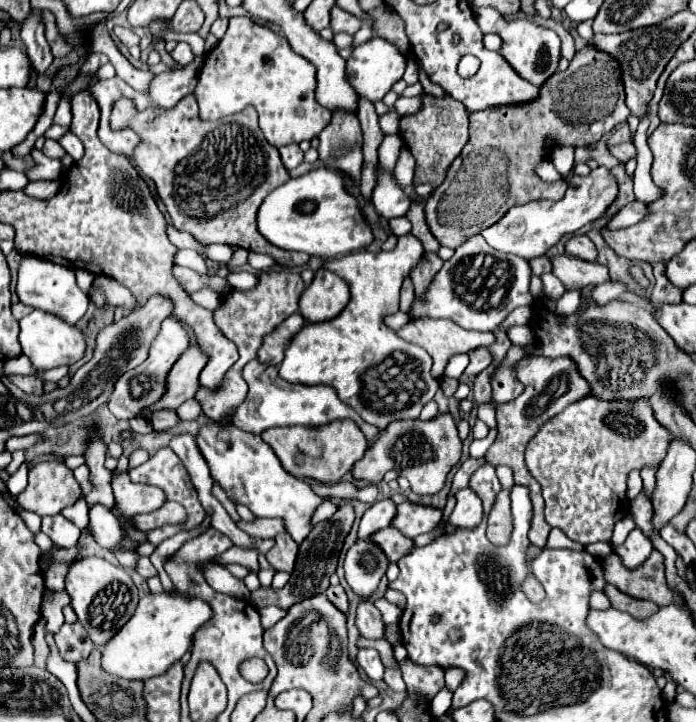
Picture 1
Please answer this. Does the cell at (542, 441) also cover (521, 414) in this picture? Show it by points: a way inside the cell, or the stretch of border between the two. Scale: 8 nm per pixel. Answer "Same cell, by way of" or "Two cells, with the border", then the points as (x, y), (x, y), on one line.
Two cells, with the border (525, 463), (525, 448), (528, 446), (530, 439), (536, 435), (540, 427), (544, 426), (544, 423), (547, 423), (557, 415)

